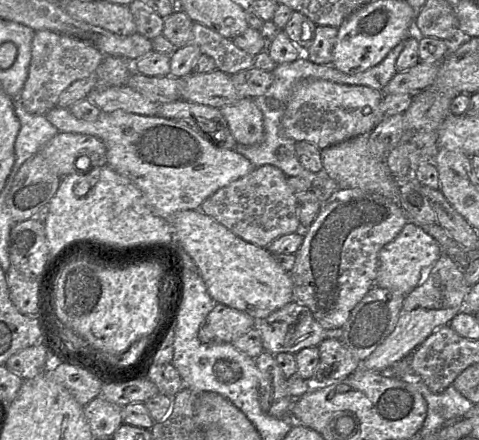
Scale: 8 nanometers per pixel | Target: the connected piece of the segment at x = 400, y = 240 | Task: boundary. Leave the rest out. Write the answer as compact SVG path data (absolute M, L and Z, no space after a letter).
M407 222L400 233L380 250L374 285L406 296L425 280L440 255L437 241L416 224Z

